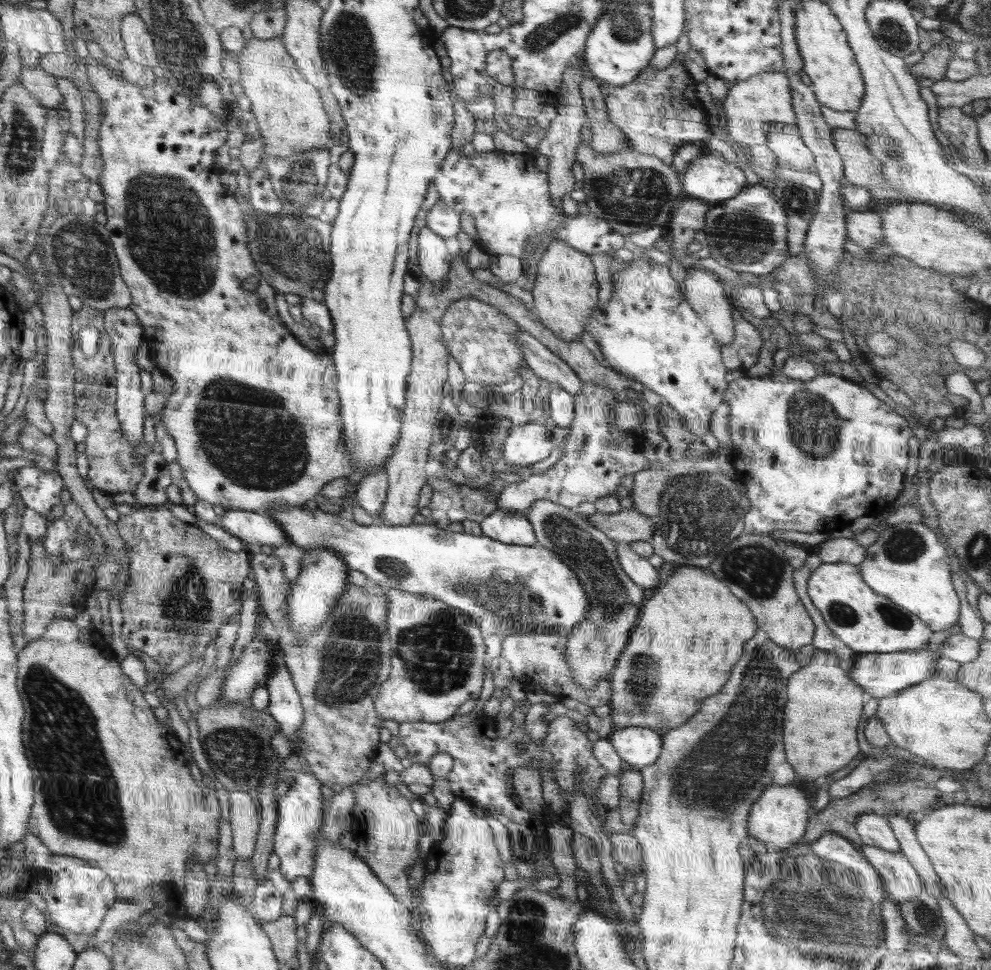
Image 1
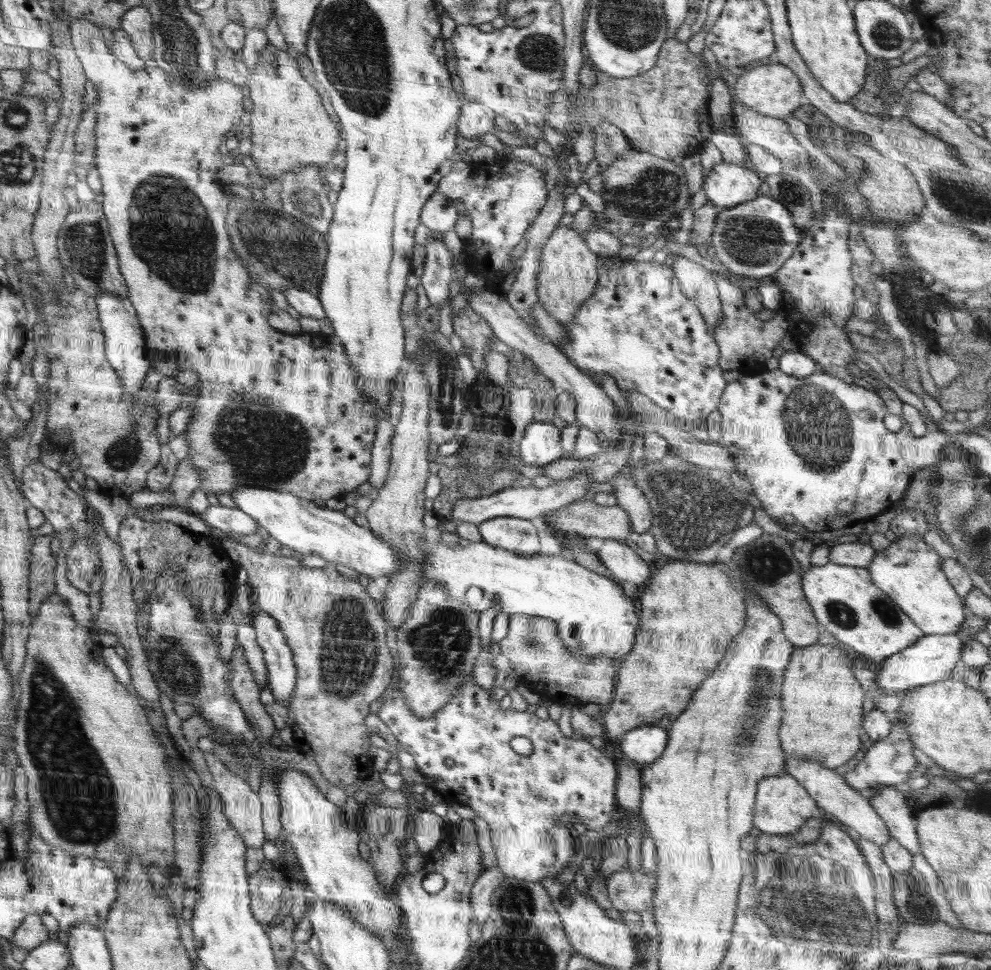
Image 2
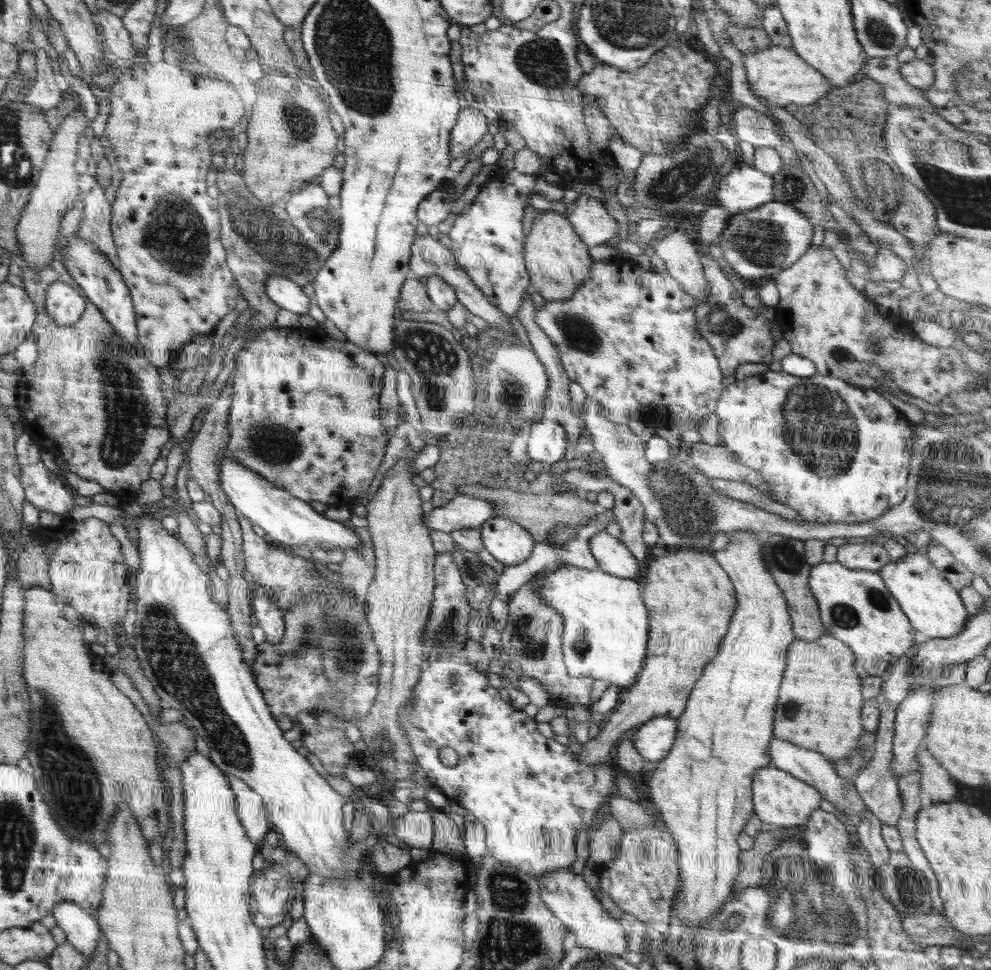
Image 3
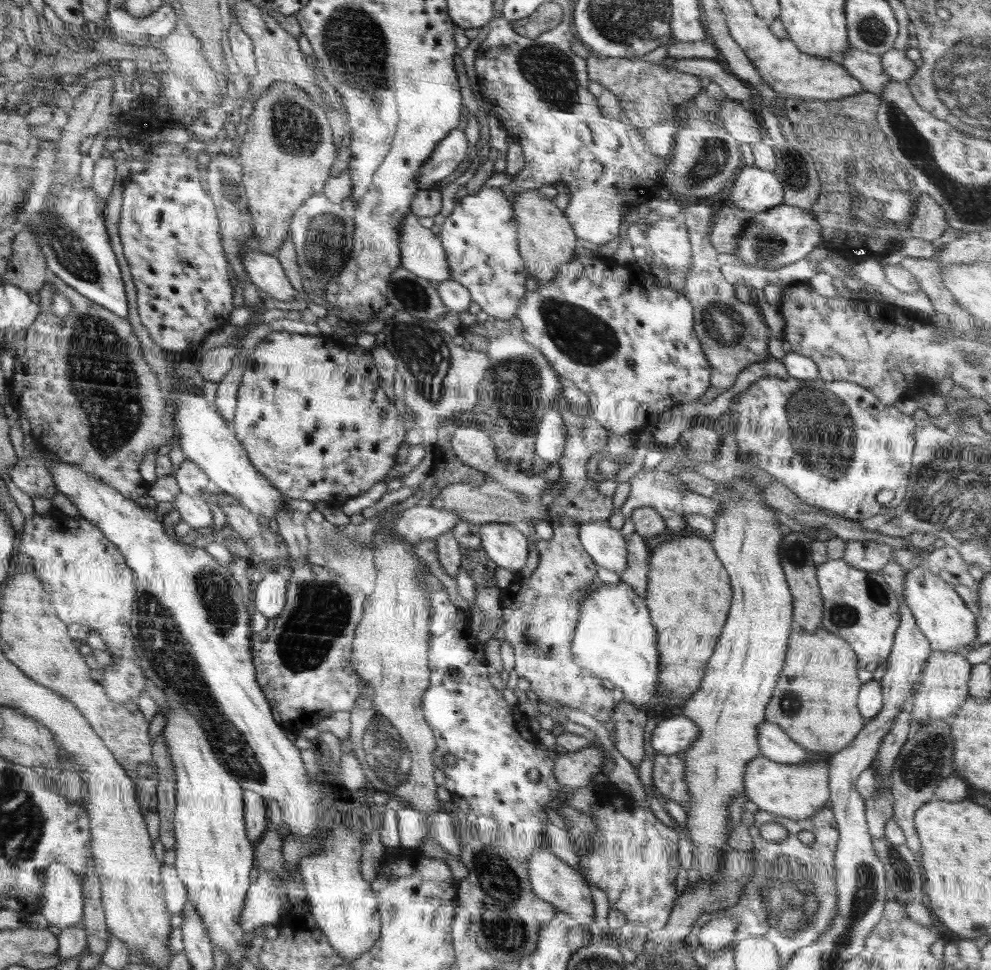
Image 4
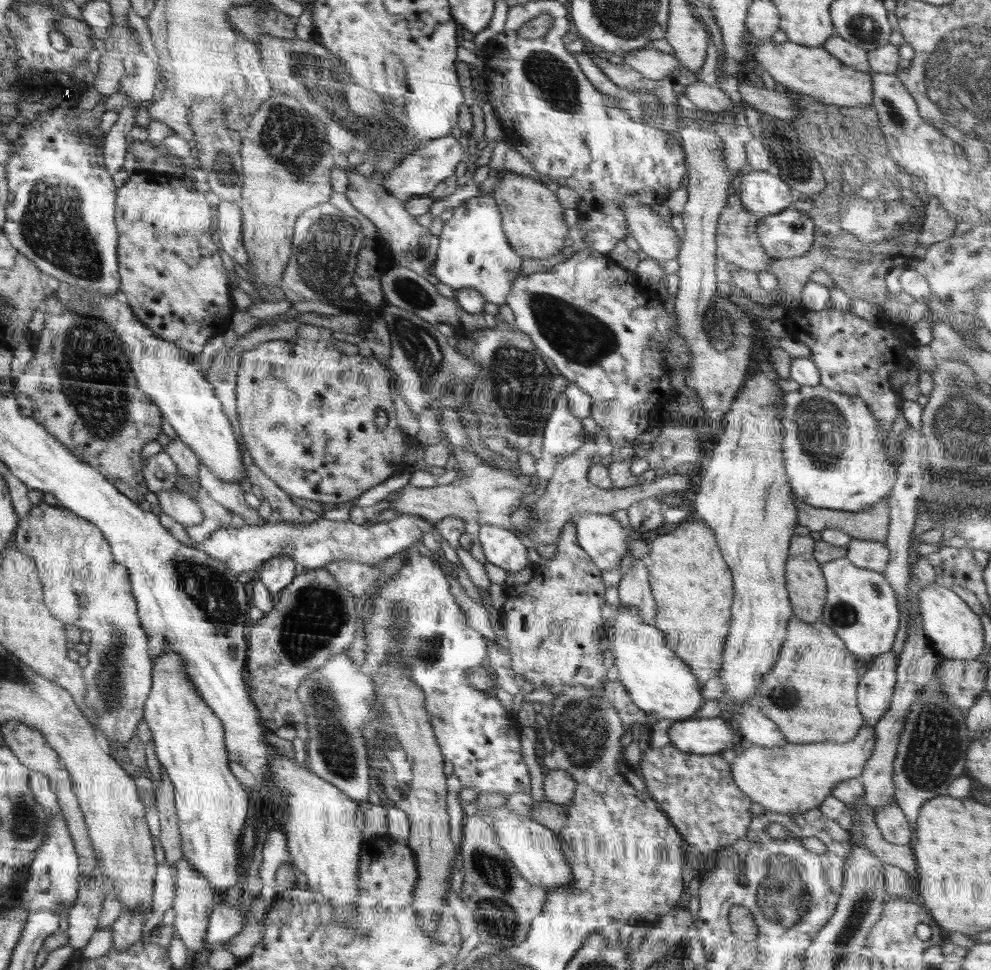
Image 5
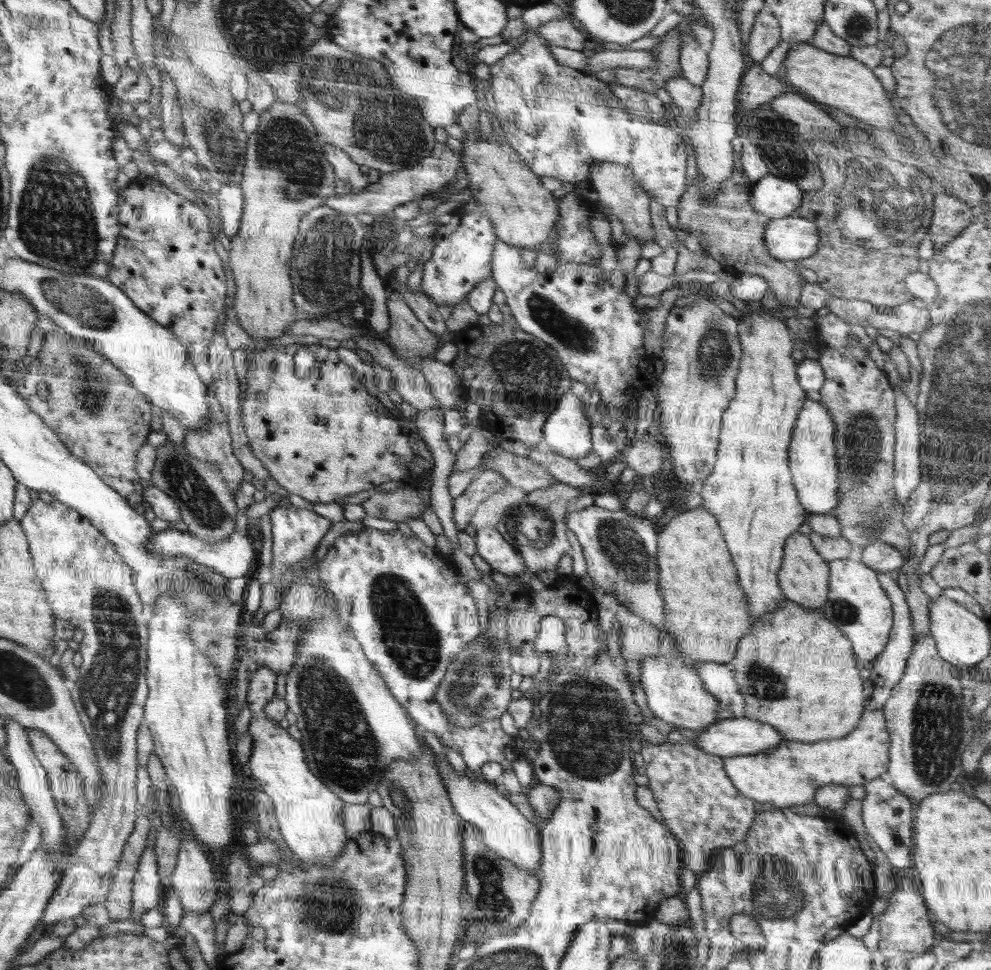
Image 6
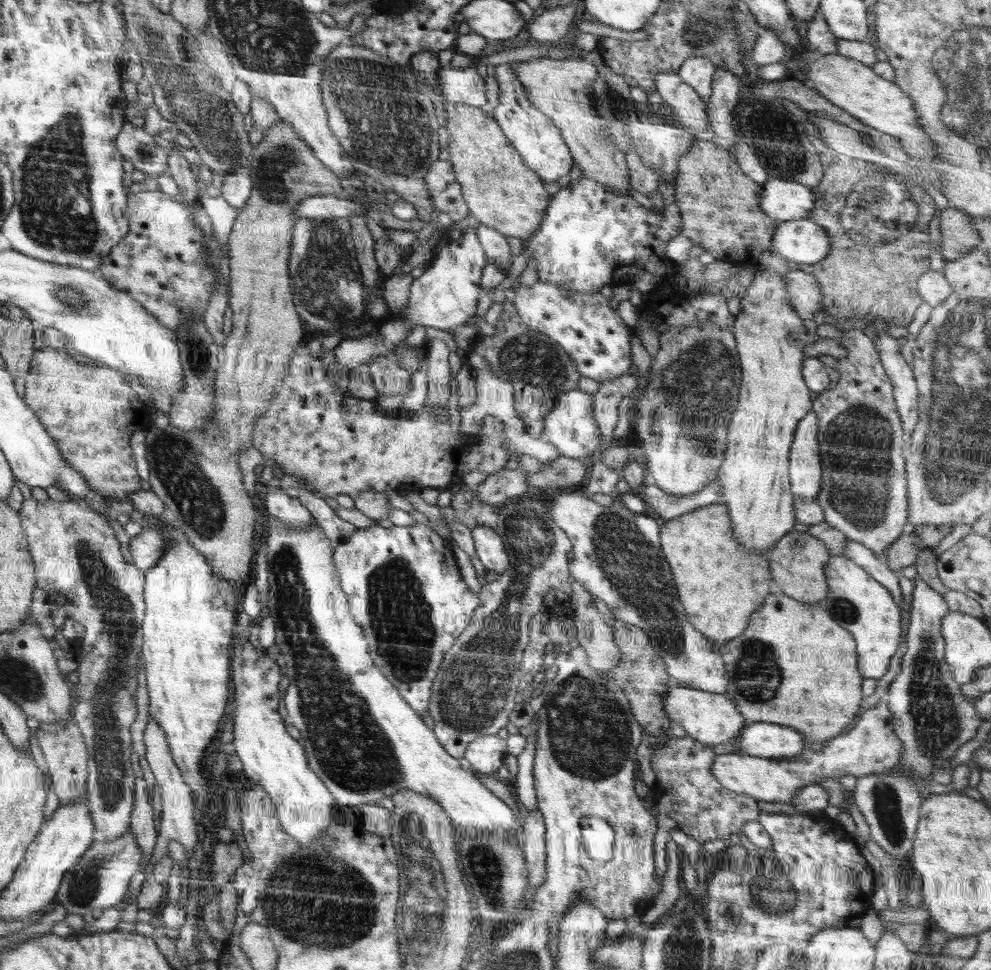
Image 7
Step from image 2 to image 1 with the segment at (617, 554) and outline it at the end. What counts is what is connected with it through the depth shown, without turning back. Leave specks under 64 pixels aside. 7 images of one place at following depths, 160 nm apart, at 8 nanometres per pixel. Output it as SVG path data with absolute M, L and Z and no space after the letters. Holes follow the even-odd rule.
M618 544L618 563L622 566L622 571L626 573L626 576L644 589L656 588L660 582L658 572L654 566L648 562L648 560L642 558L632 552L628 544Z

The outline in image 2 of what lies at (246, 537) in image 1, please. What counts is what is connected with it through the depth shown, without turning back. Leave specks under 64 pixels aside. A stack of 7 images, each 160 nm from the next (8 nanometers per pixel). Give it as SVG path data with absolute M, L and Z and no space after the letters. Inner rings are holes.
M210 506L199 516L209 528L222 535L232 534L238 539L258 534L258 523L246 512L226 506Z

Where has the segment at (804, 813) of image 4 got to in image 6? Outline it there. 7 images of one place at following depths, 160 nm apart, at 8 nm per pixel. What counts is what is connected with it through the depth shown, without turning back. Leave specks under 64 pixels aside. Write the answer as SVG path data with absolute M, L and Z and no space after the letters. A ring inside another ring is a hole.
M883 709L864 710L853 731L839 739L803 743L782 738L773 752L723 757L726 777L744 796L771 808L813 802L818 787L829 784L864 786L888 771L891 738Z

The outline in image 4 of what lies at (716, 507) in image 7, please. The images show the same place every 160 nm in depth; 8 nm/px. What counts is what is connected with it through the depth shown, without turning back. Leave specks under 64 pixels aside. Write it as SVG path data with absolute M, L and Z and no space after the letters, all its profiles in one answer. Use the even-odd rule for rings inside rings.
M696 533L690 536L686 536L685 534L681 537L676 536L674 539L666 542L666 544L660 544L650 551L651 556L648 562L649 574L647 580L647 595L644 596L644 599L649 610L651 624L654 626L654 629L657 632L656 645L659 654L659 683L656 687L659 688L659 696L657 696L657 699L659 700L659 706L662 706L662 708L657 709L657 711L648 710L650 714L661 712L669 715L674 714L676 706L684 705L686 700L688 700L700 688L702 679L704 678L705 672L707 671L706 667L709 658L713 655L715 646L718 645L719 637L722 635L722 630L731 607L733 590L730 586L731 579L728 578L728 574L726 574L726 570L724 570L722 562L716 558L716 554L714 554L714 552L714 547L712 546L711 542L706 540L704 537L700 537Z

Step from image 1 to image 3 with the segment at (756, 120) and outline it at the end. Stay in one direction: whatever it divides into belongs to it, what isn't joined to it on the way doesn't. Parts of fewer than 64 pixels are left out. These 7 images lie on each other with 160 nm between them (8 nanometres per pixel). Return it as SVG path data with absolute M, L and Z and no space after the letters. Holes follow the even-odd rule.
M772 45L770 48L764 48L762 52L743 54L742 56L746 72L746 82L748 82L750 92L752 92L758 100L760 98L766 99L767 103L779 107L785 107L787 104L792 103L797 105L809 105L822 99L832 90L831 84L828 84L828 80L826 80L816 68L806 64L795 51L788 50L788 48L780 48L780 46Z

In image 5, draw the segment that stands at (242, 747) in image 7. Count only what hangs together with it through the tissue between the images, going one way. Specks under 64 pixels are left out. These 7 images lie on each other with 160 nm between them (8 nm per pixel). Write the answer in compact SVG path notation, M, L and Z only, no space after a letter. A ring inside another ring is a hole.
M284 755L278 756L273 760L272 766L273 779L269 782L283 792L286 808L288 808L288 812L285 812L284 834L293 865L306 875L310 889L320 891L326 896L334 908L335 919L342 925L353 927L353 916L357 911L358 863L361 844L364 841L362 831L356 826L356 809L361 804L346 796L337 785L330 784L330 781L322 780L308 768L299 766L295 759Z

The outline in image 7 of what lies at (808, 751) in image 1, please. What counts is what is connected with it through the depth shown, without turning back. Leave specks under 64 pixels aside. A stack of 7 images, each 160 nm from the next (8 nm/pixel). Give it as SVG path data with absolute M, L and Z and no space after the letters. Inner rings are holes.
M783 592L775 594L769 593L764 599L763 605L750 615L748 627L742 632L742 635L726 643L724 650L721 652L728 679L726 694L732 696L731 699L734 700L737 709L748 724L766 722L792 727L805 738L807 744L813 743L814 740L823 741L832 739L840 735L843 728L846 728L848 725L850 726L852 721L856 718L856 712L858 712L860 703L864 697L861 691L864 678L860 674L859 666L857 665L857 652L855 648L856 644L854 638L850 636L850 632L847 632L844 628L840 628L840 626L832 620L831 614L824 607L823 603L804 604L803 602L790 598Z

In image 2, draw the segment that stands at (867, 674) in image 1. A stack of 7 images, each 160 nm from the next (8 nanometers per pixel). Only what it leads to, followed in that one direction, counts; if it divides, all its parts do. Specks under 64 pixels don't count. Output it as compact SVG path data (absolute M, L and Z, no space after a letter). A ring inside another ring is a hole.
M959 631L948 635L925 635L912 646L889 656L876 672L875 682L881 690L881 694L892 695L902 691L907 692L917 686L951 678L952 670L958 664L958 660L961 660L963 646L969 639Z

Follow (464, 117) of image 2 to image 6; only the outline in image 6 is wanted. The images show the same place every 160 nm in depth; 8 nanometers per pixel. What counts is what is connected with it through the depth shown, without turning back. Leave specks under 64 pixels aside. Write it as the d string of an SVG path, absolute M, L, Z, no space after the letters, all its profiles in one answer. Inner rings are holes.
M437 141L430 156L422 158L418 161L418 164L408 169L404 168L396 172L391 172L390 174L381 174L378 181L370 183L365 191L329 196L323 205L333 208L338 212L355 216L356 214L372 215L378 219L382 214L392 212L398 205L422 199L424 196L428 196L451 183L461 166L461 157L459 154L458 152L452 152L446 144Z

